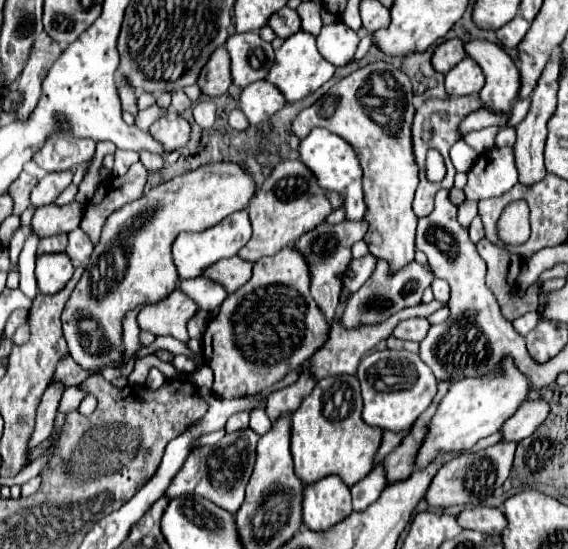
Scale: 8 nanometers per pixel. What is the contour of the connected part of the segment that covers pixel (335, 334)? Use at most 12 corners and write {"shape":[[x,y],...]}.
{"shape":[[409,306],[381,324],[345,328],[339,308],[327,344],[309,360],[315,380],[355,374],[361,356],[401,320],[439,310]]}

